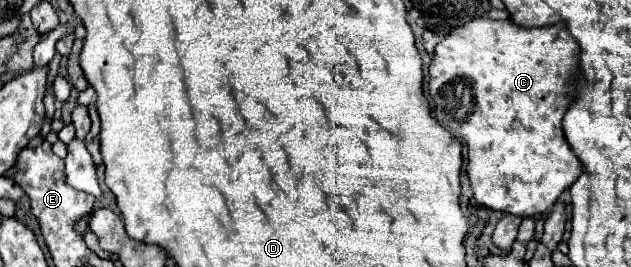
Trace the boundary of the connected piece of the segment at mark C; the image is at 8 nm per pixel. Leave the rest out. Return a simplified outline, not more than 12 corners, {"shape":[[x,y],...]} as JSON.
{"shape":[[472,19],[434,47],[474,199],[538,217],[580,177],[564,29]]}

